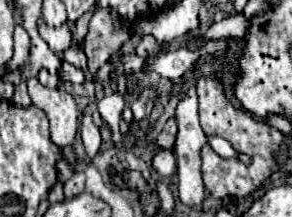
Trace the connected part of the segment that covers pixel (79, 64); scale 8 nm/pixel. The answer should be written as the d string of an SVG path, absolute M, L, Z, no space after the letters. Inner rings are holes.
M69 48L63 52L63 58L82 71L87 68L87 58L84 52L74 52L73 49Z

